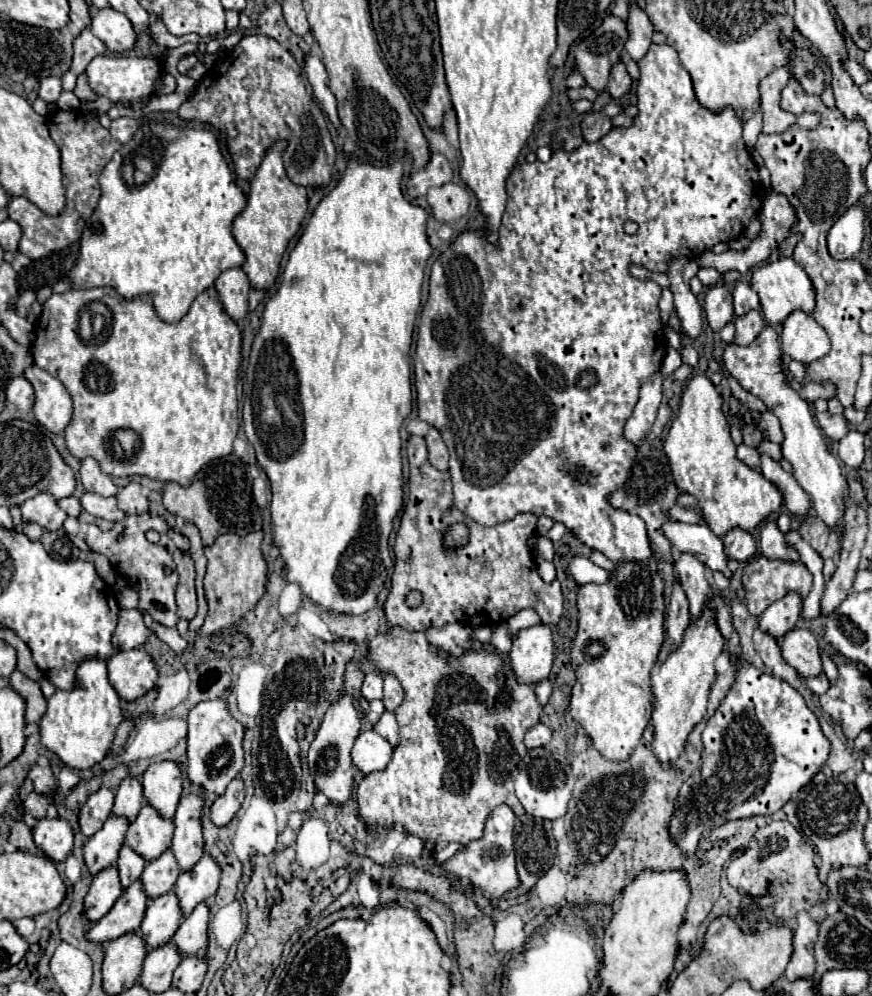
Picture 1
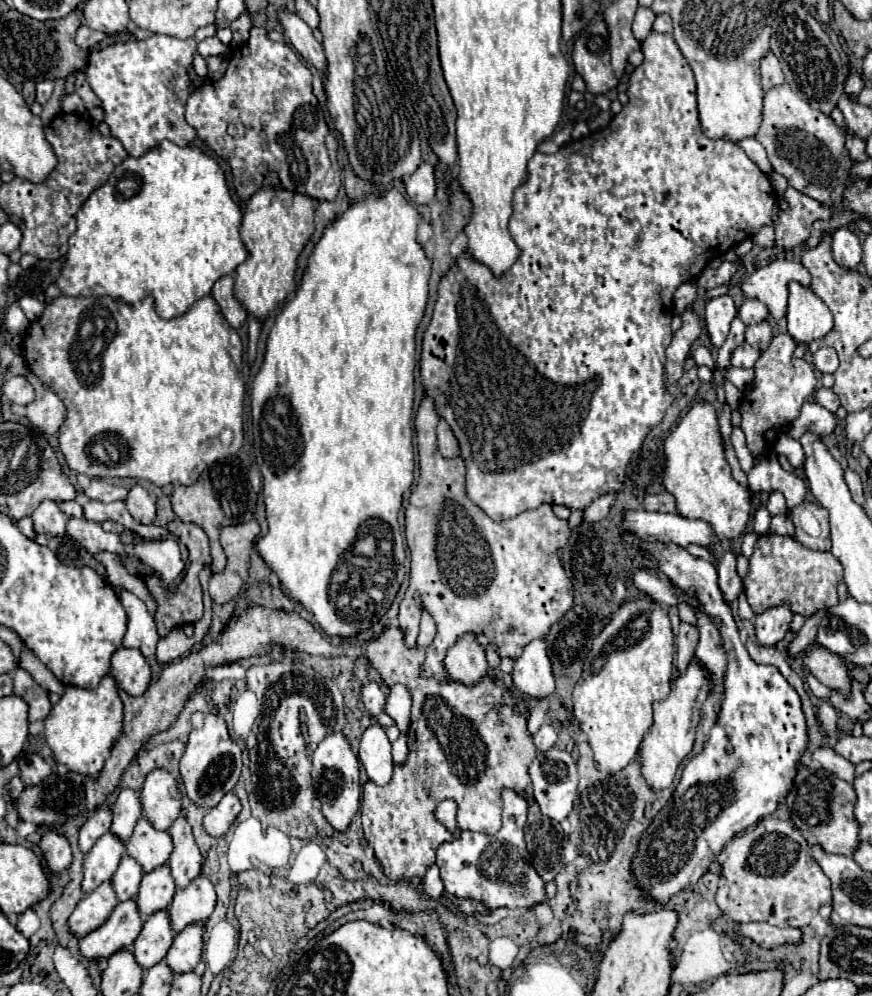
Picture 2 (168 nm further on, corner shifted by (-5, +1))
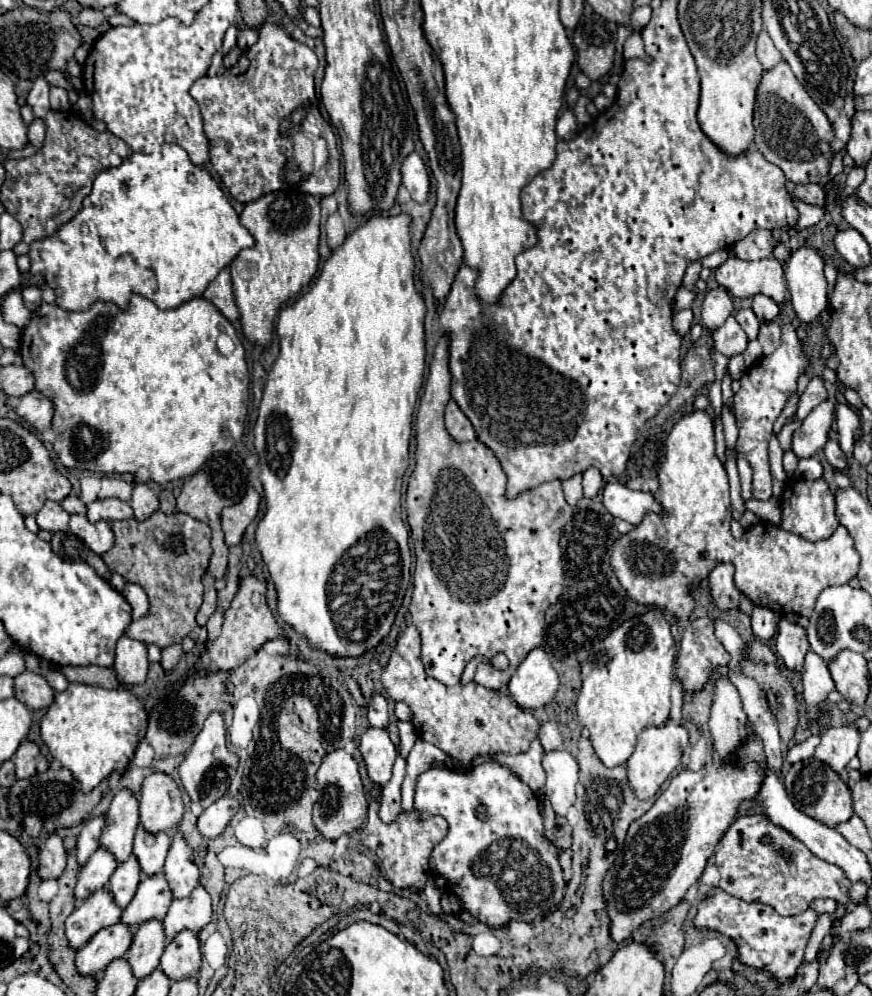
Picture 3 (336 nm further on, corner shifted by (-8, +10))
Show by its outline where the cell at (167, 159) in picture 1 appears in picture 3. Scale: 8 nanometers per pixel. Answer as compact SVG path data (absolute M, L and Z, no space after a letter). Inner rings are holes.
M165 143L159 153L151 153L151 155L147 155L147 153L133 153L119 167L111 167L111 169L99 173L95 183L93 183L91 193L83 201L83 209L79 211L79 215L75 219L71 219L67 225L63 225L53 237L47 237L47 239L31 243L31 271L45 275L47 285L55 289L57 305L67 309L67 311L85 311L97 299L113 301L121 309L127 309L131 293L139 293L139 295L151 299L159 309L175 309L175 307L179 307L181 303L185 303L189 299L201 297L201 293L207 289L209 281L213 281L217 277L217 273L223 267L227 267L239 255L239 251L249 249L253 245L255 245L253 235L241 225L237 211L229 203L229 199L223 193L221 185L211 177L211 173L203 165L193 165L189 155L185 153L185 149L179 147L177 143Z

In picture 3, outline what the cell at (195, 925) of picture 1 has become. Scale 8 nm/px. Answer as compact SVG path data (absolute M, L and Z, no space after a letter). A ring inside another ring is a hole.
M181 931L175 939L171 939L161 957L163 973L173 979L195 977L201 967L201 943L195 931Z

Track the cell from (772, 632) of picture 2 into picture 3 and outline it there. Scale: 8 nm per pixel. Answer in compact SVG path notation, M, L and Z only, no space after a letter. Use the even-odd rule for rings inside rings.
M755 607L751 613L753 635L763 639L763 641L771 641L771 637L775 637L775 631L779 629L781 617L783 617L781 613L771 611L769 607Z

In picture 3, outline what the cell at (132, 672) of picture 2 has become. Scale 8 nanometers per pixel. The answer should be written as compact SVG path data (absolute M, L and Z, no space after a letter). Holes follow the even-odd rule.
M123 635L117 641L117 655L113 665L119 683L123 685L141 685L147 679L149 661L147 661L147 645Z

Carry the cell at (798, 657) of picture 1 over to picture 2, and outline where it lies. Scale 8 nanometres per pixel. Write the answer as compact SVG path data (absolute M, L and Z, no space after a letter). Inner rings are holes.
M812 646L804 656L804 664L830 690L850 694L852 676L850 676L850 668L846 666L844 658L828 652L820 646Z

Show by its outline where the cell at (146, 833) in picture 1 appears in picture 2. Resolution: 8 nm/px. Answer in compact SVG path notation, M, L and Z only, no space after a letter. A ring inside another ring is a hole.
M140 818L134 834L126 842L126 852L142 866L144 872L152 872L168 862L172 852L172 838L168 832L156 832L148 820Z

